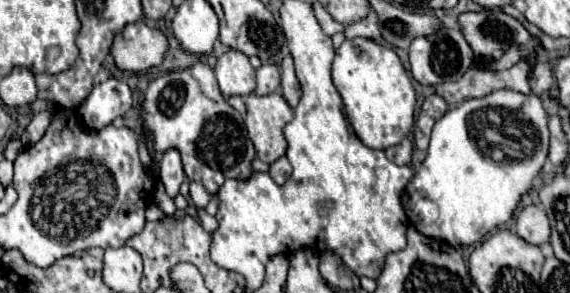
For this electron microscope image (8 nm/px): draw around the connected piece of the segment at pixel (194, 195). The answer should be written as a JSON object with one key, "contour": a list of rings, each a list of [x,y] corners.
{"contour":[[[190,182],[190,198],[192,198],[192,202],[198,206],[198,208],[206,208],[206,204],[210,202],[210,194],[208,194],[208,190],[202,186],[202,184],[198,184],[198,182]]]}

